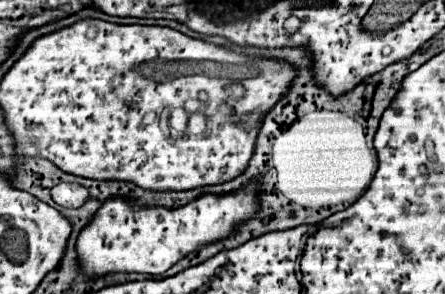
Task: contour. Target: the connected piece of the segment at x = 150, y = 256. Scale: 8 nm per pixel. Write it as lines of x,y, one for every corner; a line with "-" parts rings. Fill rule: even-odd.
238,192
238,196
214,196
206,194
178,212
166,212
166,208
134,208
126,200
108,200
98,216
80,232
76,250
82,272
88,276
110,272
146,272
164,274
182,256
190,254
210,240
222,240
234,232
236,224
254,214
254,196
250,192

